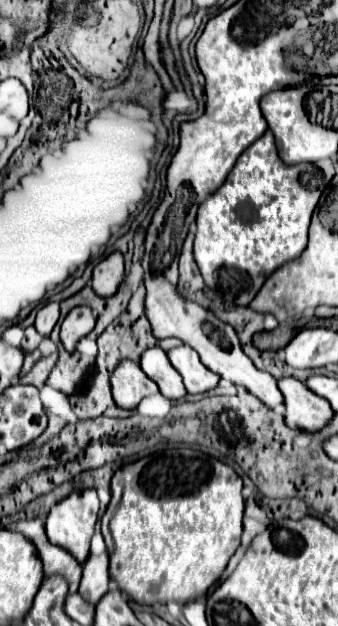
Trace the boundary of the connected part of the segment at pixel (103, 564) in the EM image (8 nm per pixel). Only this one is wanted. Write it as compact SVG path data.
M106 552L102 554L92 554L84 562L84 572L82 572L82 582L80 582L80 596L84 600L96 604L104 592L108 592L108 556Z

